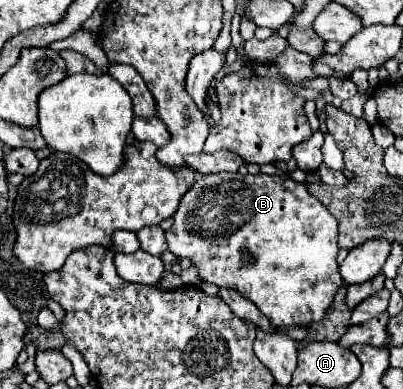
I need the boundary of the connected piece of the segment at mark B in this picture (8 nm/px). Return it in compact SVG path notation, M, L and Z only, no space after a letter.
M219 172L219 174L199 176L197 182L193 184L193 188L181 198L179 210L175 212L173 220L175 220L175 224L165 232L169 250L175 256L179 256L179 258L189 258L199 268L199 278L201 280L213 282L217 286L227 286L227 288L239 290L243 296L247 296L251 302L257 304L257 308L271 320L271 324L275 328L307 326L311 322L319 322L327 314L327 310L331 308L337 290L345 284L341 274L339 274L339 266L337 266L337 254L339 254L339 246L337 246L337 220L327 212L327 208L323 204L319 204L307 192L307 186L301 184L301 182L293 182L293 180L281 178L281 176L267 176L267 174L257 174L257 176L247 174L247 176L241 176L239 172Z

